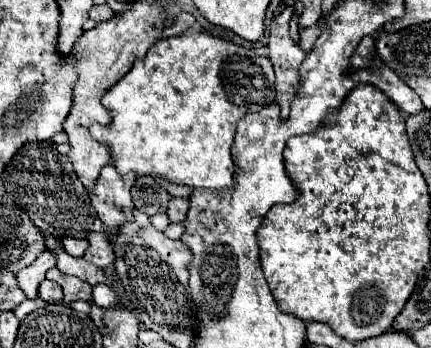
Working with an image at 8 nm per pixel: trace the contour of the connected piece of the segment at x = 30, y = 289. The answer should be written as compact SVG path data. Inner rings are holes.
M45 250L31 266L17 272L17 284L25 292L25 298L29 300L37 298L37 288L45 280L45 272L53 266L55 266L55 256Z

